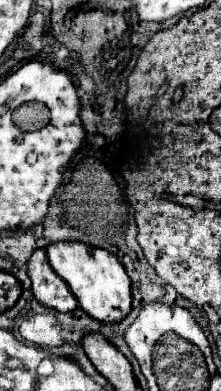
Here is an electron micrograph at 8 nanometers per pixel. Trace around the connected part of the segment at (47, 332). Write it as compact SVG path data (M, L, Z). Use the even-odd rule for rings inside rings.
M38 314L20 324L20 334L36 346L60 346L60 324L50 314Z

